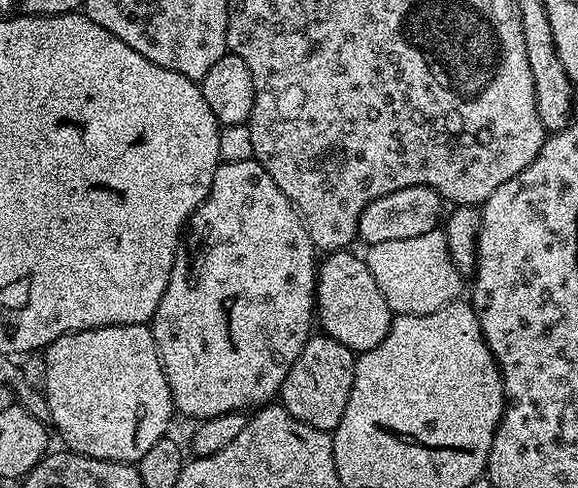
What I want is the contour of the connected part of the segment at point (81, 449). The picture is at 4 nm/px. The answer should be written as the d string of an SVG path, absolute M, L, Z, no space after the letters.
M135 323L134 325L122 325L121 327L92 327L88 331L72 331L68 335L58 337L42 351L46 361L46 381L42 388L44 395L48 398L50 413L52 414L51 426L56 427L60 439L65 448L77 451L86 457L98 457L106 461L118 461L119 463L136 463L153 447L154 441L165 438L169 434L168 426L172 423L174 408L172 405L172 394L170 385L164 376L164 370L160 364L160 354L156 348L156 342L152 336L151 326Z

